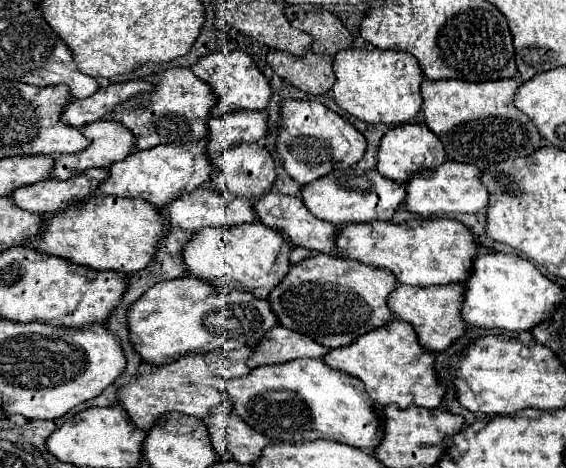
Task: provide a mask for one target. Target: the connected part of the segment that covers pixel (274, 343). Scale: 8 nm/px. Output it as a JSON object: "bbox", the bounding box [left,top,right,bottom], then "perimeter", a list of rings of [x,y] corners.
{"bbox":[247,325,331,369],"perimeter":[[[277,325],[259,341],[259,345],[255,347],[255,355],[247,361],[247,365],[255,369],[259,365],[277,365],[301,357],[323,359],[329,351],[331,349],[325,349],[317,341],[311,341],[307,335]]]}

